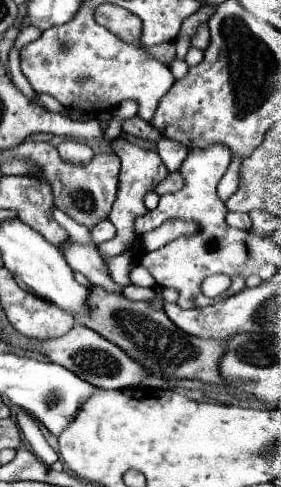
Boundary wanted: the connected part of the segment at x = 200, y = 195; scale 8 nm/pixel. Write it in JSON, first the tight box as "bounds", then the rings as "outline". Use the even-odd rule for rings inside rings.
{"bounds":[135,146,251,308],"outline":[[[213,146],[203,152],[191,152],[179,170],[185,180],[183,188],[177,190],[175,194],[173,192],[163,194],[159,200],[159,206],[155,210],[151,210],[149,214],[139,216],[135,220],[135,232],[151,232],[169,218],[185,218],[185,220],[193,220],[201,226],[199,234],[195,234],[195,236],[177,238],[155,252],[145,252],[139,256],[139,264],[149,270],[149,274],[155,278],[155,282],[159,286],[173,286],[179,290],[177,304],[181,308],[201,308],[201,306],[215,304],[227,296],[233,296],[245,288],[245,278],[251,274],[249,252],[245,246],[247,232],[231,228],[225,222],[227,208],[221,202],[221,198],[217,196],[217,184],[223,178],[223,174],[227,172],[229,162],[231,162],[231,152],[227,146]],[[219,272],[227,274],[233,280],[231,288],[217,298],[205,298],[205,294],[201,292],[201,282],[207,276],[219,274]]]}

